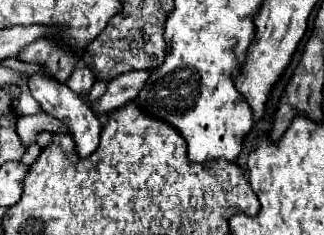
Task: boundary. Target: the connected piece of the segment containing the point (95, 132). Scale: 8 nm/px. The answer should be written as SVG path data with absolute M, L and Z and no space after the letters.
M40 71L40 73L30 75L30 79L28 79L28 87L30 87L32 97L40 103L40 107L42 107L44 113L54 115L56 119L60 119L62 123L66 123L66 125L70 127L70 131L72 131L72 139L74 139L74 143L76 143L76 151L78 151L80 157L90 155L92 151L98 149L102 123L100 123L98 117L94 115L92 107L90 107L78 93L74 93L68 85L58 83L56 79L50 79L50 75L46 75L46 71Z

